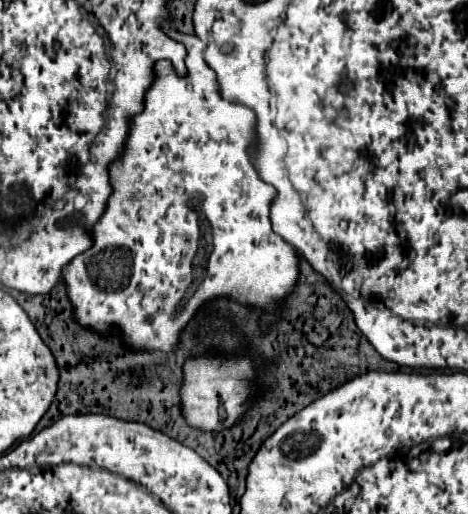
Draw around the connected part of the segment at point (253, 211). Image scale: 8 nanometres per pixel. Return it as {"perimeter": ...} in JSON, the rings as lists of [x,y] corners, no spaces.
{"perimeter":[[[173,29],[167,33],[173,39],[179,39],[187,47],[185,63],[187,63],[189,73],[187,73],[187,77],[177,77],[173,73],[173,67],[169,65],[169,61],[157,63],[157,81],[153,81],[153,89],[149,89],[149,93],[145,95],[145,111],[143,111],[143,115],[133,117],[133,125],[129,127],[129,145],[125,147],[125,157],[121,157],[121,161],[117,161],[117,165],[113,165],[113,169],[111,169],[115,193],[109,201],[109,209],[105,211],[105,217],[101,217],[101,221],[93,227],[93,247],[89,251],[81,253],[79,257],[75,257],[69,263],[69,267],[65,267],[65,273],[63,273],[65,285],[69,289],[69,299],[73,301],[77,321],[81,321],[81,325],[93,327],[99,333],[107,333],[111,325],[117,325],[121,329],[121,333],[125,335],[125,343],[129,347],[157,349],[157,351],[173,351],[179,331],[185,327],[185,323],[189,319],[193,319],[195,311],[213,297],[225,295],[239,303],[249,303],[249,305],[267,309],[269,315],[265,315],[265,319],[271,321],[275,303],[281,301],[285,295],[289,295],[289,291],[293,291],[297,275],[299,275],[299,269],[297,269],[299,259],[297,259],[295,249],[291,245],[287,245],[271,227],[269,205],[271,205],[271,199],[275,197],[275,189],[257,175],[257,171],[253,169],[251,157],[247,157],[247,147],[253,143],[255,113],[249,107],[237,107],[219,97],[213,71],[205,65],[205,61],[201,57],[203,45],[201,45],[201,41],[197,41],[195,35],[183,35]]]}

